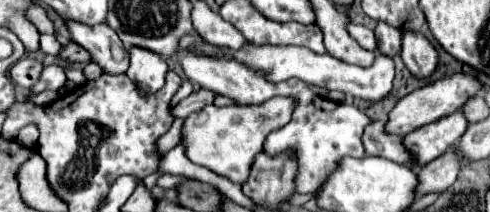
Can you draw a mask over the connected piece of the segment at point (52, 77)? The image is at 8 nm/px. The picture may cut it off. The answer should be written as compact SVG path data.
M48 65L48 67L44 67L38 83L30 89L30 99L46 89L60 89L60 87L64 87L64 83L66 83L64 69L60 65Z

